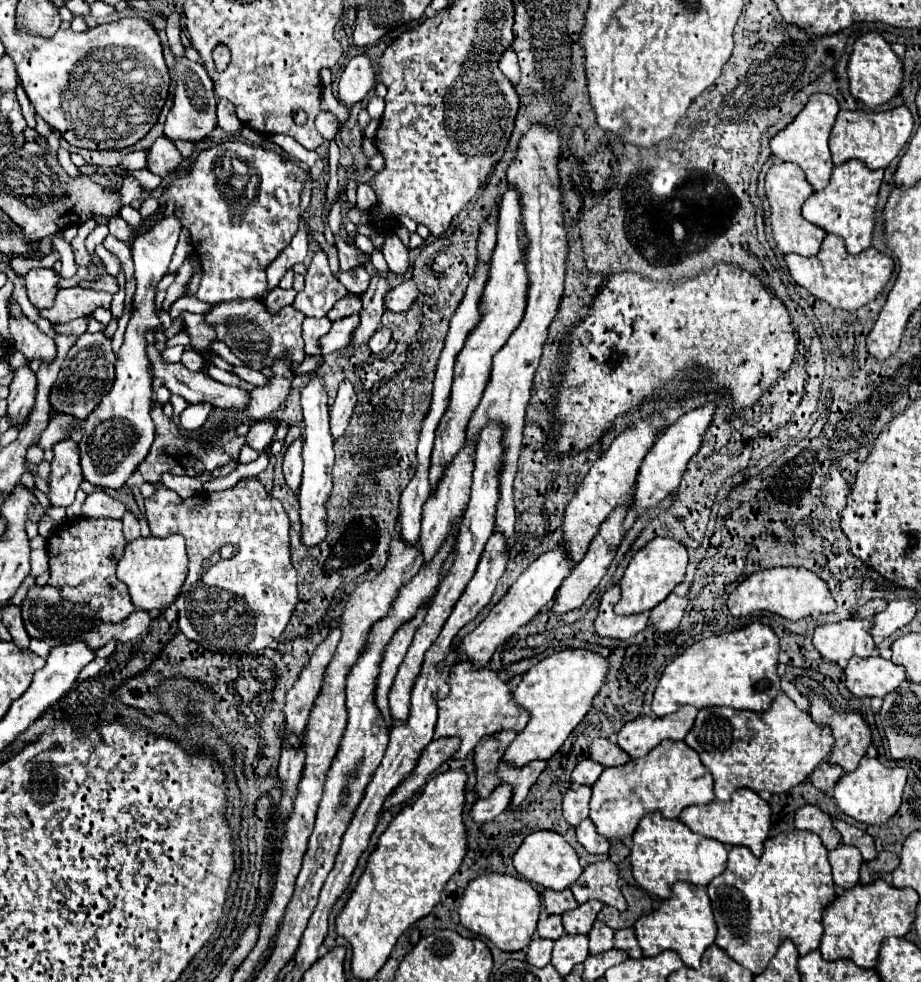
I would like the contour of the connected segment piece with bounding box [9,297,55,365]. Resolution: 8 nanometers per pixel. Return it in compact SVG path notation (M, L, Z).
M9 297L9 313L9 329L15 341L15 349L21 351L29 361L39 361L41 365L51 363L51 359L55 359L55 341L41 333L37 325L21 313L21 307L13 297Z

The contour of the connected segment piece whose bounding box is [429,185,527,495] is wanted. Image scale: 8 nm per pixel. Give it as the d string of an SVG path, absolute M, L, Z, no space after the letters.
M509 185L501 201L497 245L495 245L495 255L491 259L491 275L487 279L487 287L483 289L479 301L481 319L475 325L475 331L467 335L467 343L463 345L463 351L459 351L455 359L455 377L453 377L449 407L443 413L443 419L439 421L439 427L435 431L435 449L431 455L431 469L429 469L431 495L435 493L445 469L451 465L451 461L465 443L467 423L473 411L477 409L479 399L483 397L483 387L487 387L487 379L491 377L493 355L505 345L509 335L517 329L517 325L523 319L525 299L527 299L527 273L525 273L525 231L519 215L521 215L519 197Z

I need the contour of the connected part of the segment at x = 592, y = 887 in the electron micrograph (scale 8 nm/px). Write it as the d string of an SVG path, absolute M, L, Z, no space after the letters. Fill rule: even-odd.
M597 861L583 869L581 877L569 887L579 903L599 899L605 905L619 907L619 911L625 911L627 903L621 895L621 889L617 885L619 873L615 863L611 861Z

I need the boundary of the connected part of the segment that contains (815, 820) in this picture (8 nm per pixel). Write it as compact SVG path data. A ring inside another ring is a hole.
M803 805L803 807L797 809L797 813L795 813L795 827L817 833L827 849L835 849L841 843L841 835L833 827L831 817L827 813L823 813L815 805Z

